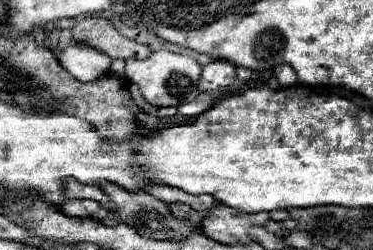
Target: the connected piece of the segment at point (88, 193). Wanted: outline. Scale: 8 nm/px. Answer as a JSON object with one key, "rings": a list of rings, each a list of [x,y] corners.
{"rings":[[[66,181],[64,191],[66,191],[68,199],[96,199],[104,209],[108,209],[108,211],[112,209],[110,201],[106,199],[106,195],[102,193],[102,189],[98,185],[84,185],[78,181]]]}

